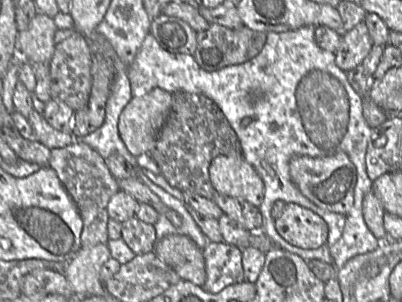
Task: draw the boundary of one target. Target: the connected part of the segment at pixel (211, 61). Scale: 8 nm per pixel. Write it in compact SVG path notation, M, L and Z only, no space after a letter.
M210 24L206 30L197 32L197 46L193 56L206 71L241 64L260 53L267 33L244 25L228 28Z

